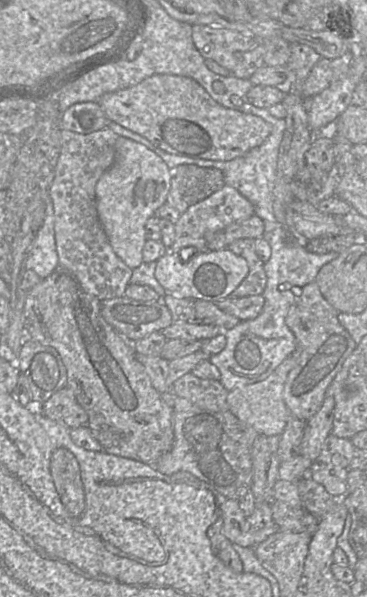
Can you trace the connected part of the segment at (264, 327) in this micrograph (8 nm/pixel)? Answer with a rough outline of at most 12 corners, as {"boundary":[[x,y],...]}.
{"boundary":[[288,228],[271,247],[262,312],[223,330],[208,359],[229,392],[265,380],[296,350],[285,318],[339,253]]}

